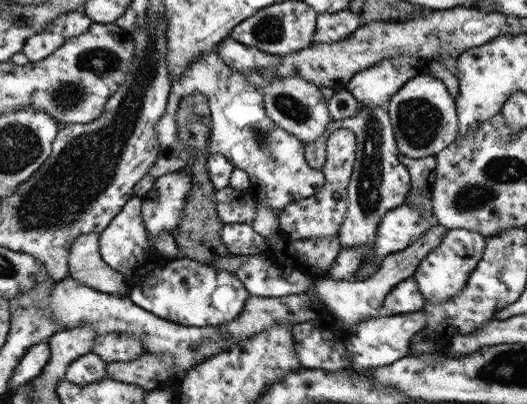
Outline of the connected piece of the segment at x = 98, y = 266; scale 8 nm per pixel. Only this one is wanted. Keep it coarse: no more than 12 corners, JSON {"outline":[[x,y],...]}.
{"outline":[[100,233],[78,236],[69,277],[110,295],[129,291],[98,249]]}

